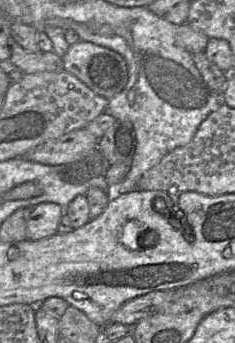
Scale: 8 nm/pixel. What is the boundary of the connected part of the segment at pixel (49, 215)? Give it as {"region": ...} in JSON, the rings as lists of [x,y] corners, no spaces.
{"region":[[[44,202],[32,208],[26,224],[27,240],[40,240],[57,234],[63,214],[67,215],[56,203]]]}

